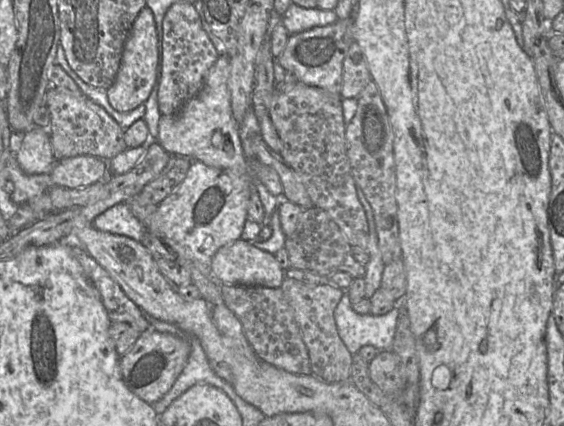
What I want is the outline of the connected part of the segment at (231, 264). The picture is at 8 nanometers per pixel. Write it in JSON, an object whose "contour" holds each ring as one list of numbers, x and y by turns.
{"contour":[[243,239,221,247,213,256,213,277,221,284,280,288,286,278,273,254,262,251]]}

